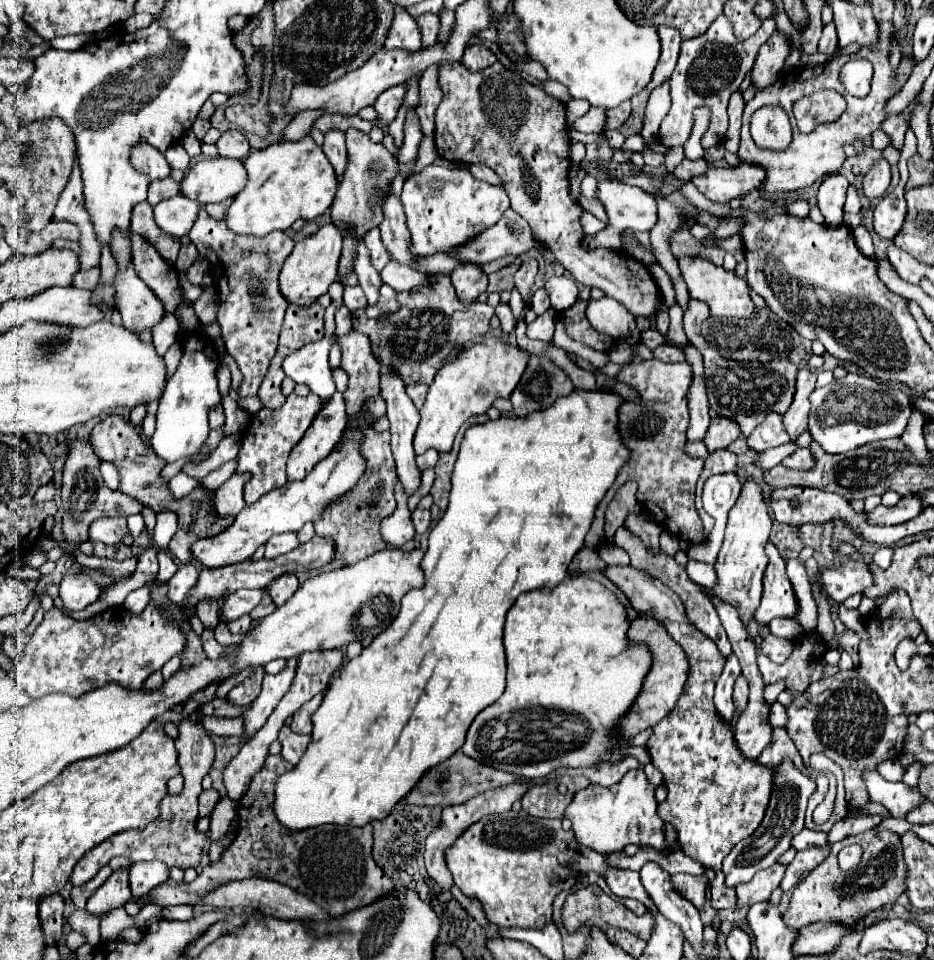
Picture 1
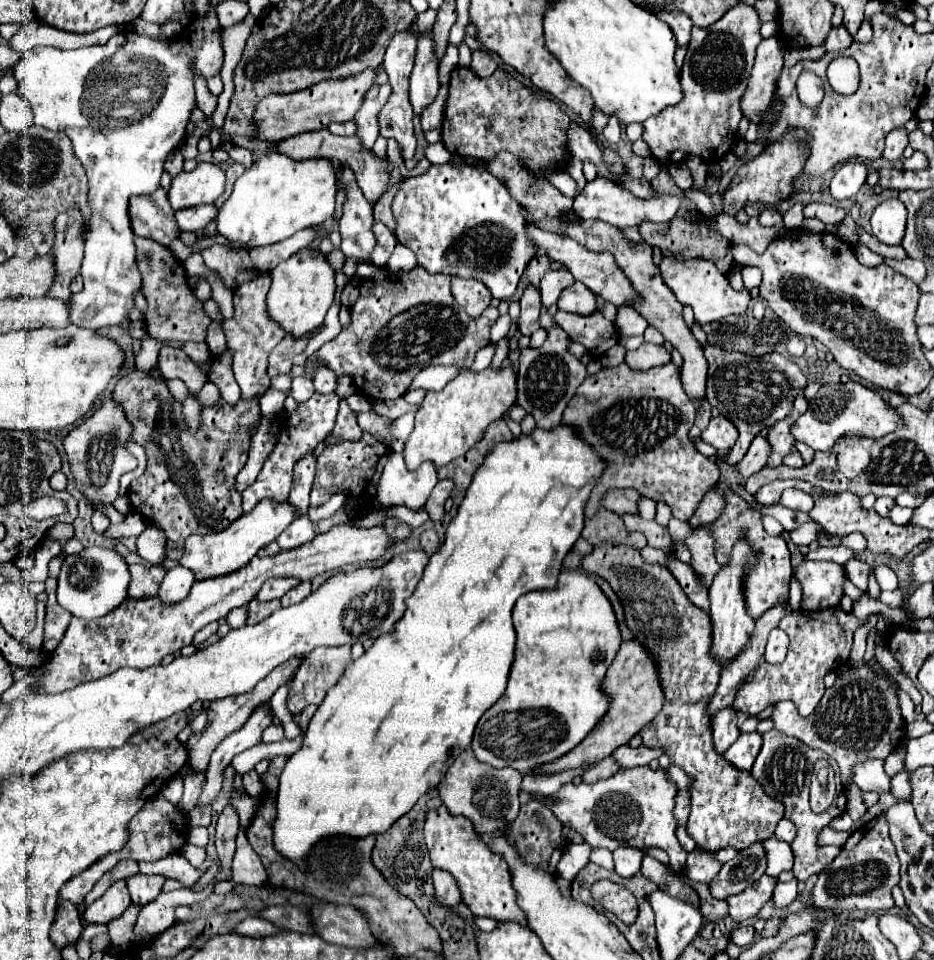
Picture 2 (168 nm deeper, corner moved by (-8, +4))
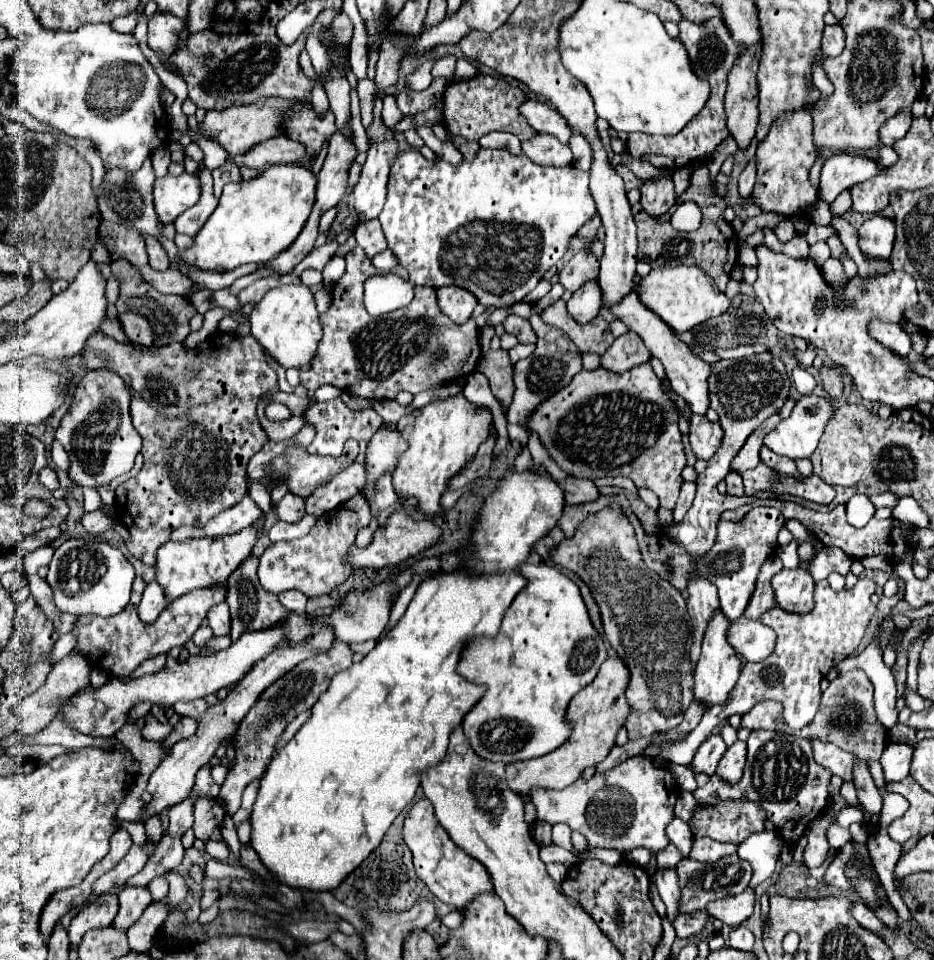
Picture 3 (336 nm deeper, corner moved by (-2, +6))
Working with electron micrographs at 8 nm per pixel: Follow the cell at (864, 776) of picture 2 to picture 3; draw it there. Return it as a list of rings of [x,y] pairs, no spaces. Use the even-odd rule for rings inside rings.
[[[811,741],[811,743],[813,743],[813,755],[821,765],[831,769],[831,773],[839,775],[843,781],[853,781],[855,757],[851,753],[845,753],[835,745],[825,745],[821,741]]]

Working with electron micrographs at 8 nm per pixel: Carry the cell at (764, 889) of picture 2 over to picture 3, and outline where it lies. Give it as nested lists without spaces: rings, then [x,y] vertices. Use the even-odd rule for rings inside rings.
[[[749,887],[749,889],[745,889],[745,891],[739,893],[739,895],[711,901],[711,903],[705,907],[705,911],[707,911],[711,917],[723,921],[725,925],[737,927],[737,925],[741,925],[743,921],[747,921],[747,919],[751,917],[753,907],[755,907],[755,899],[757,899],[755,889]]]

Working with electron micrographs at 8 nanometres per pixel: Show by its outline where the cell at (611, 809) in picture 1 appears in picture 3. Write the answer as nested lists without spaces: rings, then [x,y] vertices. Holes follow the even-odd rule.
[[[635,755],[607,773],[595,773],[589,781],[577,779],[561,791],[535,787],[529,799],[537,807],[537,819],[545,823],[567,823],[579,831],[589,847],[617,849],[629,853],[635,847],[645,847],[659,853],[669,845],[665,827],[673,821],[677,801],[677,785],[667,767],[655,767],[651,759]]]

